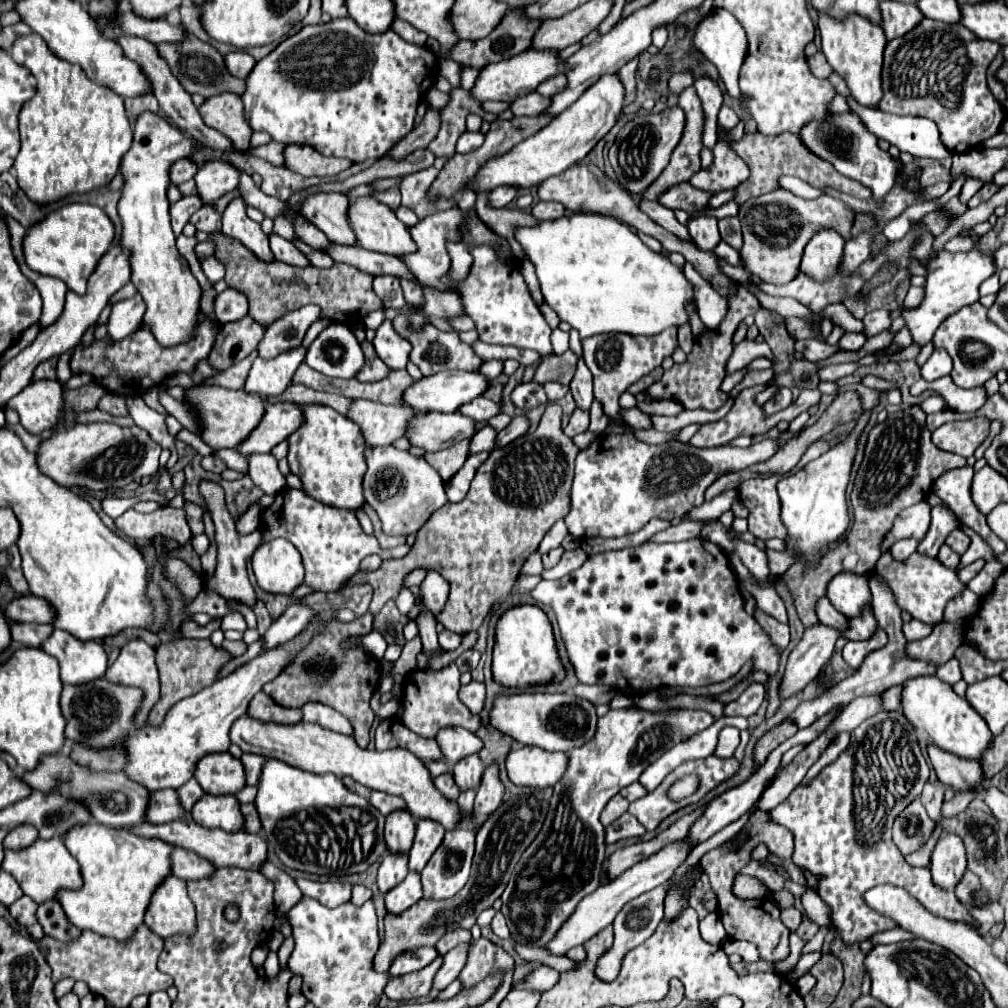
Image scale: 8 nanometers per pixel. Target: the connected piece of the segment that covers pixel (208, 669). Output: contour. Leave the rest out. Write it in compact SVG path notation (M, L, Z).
M183 638L183 640L177 640L177 642L161 644L157 648L157 668L159 668L159 676L161 676L161 700L149 712L151 724L161 724L163 716L167 714L167 710L175 702L187 698L187 696L207 688L211 682L215 682L219 668L227 660L229 660L229 654L225 650L215 648L209 640L189 640L189 638Z

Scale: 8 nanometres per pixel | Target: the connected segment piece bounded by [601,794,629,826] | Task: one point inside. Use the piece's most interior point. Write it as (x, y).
(617, 805)

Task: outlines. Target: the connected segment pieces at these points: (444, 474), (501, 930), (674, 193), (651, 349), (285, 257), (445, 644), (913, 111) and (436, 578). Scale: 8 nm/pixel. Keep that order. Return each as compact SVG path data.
M471 438L461 440L459 444L453 444L439 452L425 452L423 458L439 472L443 482L449 482L451 476L455 476L455 472L459 472L459 468L469 458L469 442L471 442Z
M501 912L495 914L495 918L493 918L493 922L491 922L491 928L493 928L493 932L495 932L499 938L509 938L509 928L507 928L505 918L503 918Z
M683 182L683 184L677 184L677 186L669 188L667 192L663 192L659 202L665 208L671 208L671 210L681 208L687 214L693 214L693 212L701 212L701 210L709 208L709 198L711 198L709 192L697 190L689 182Z
M667 328L665 332L651 336L651 338L637 338L637 336L627 336L627 334L599 334L599 336L583 340L583 360L593 374L595 400L601 404L605 416L611 418L611 424L607 426L605 434L625 434L627 432L627 422L621 416L619 396L639 378L649 374L653 368L661 366L663 358L671 356L677 346L679 342L677 342L675 328Z
M273 234L273 236L269 236L269 242L271 242L271 250L275 254L275 260L291 264L291 266L297 266L297 268L311 266L307 256L299 248L295 248L295 244L291 244L289 240L283 240L281 236Z
M443 630L443 632L439 634L441 648L449 648L449 650L453 650L453 648L459 648L461 640L463 640L463 636L459 636L459 634L455 634L455 632L449 632L449 630Z
M923 18L911 32L907 32L907 36L895 38L885 46L881 72L883 100L879 102L879 110L899 116L923 116L933 120L939 128L943 146L953 154L977 148L983 140L997 134L1005 120L1003 106L993 98L987 86L987 68L999 50L999 44L977 38L963 24L943 24L931 18Z
M429 572L419 588L421 588L419 590L421 604L427 610L431 610L433 614L441 612L441 608L445 606L447 598L449 598L449 584L447 584L447 580L443 576L439 576L439 572Z

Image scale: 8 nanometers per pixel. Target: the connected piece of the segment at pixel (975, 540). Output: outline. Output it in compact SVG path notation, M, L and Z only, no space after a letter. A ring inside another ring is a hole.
M959 522L957 528L963 530L963 532L971 538L971 544L965 554L961 556L961 561L958 567L964 567L981 558L986 562L989 562L991 566L995 566L995 580L997 580L997 576L1005 570L1005 566L995 558L995 552L991 550L991 546L989 546L985 540L981 540L981 536L979 536L977 532L973 532L971 528L967 528L963 522Z

